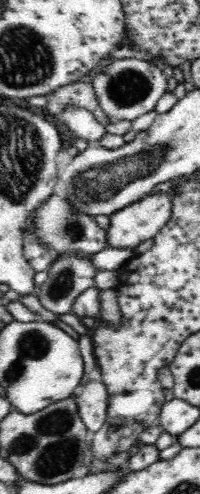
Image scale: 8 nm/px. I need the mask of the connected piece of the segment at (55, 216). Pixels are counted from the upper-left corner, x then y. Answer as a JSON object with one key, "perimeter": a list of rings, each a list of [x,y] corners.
{"perimeter":[[[54,193],[27,218],[23,228],[23,234],[25,233],[33,235],[45,249],[55,251],[58,257],[74,254],[91,257],[107,246],[105,229],[97,224],[94,216],[77,210],[65,197]]]}

